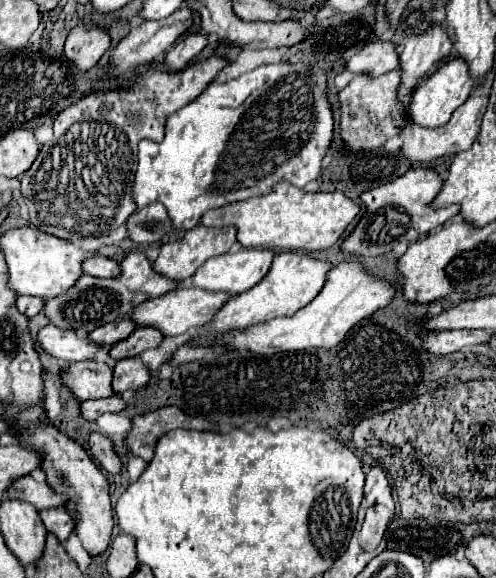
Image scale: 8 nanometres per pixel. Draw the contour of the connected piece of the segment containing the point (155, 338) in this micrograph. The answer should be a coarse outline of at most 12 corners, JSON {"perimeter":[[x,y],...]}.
{"perimeter":[[136,328],[128,338],[110,346],[112,360],[134,358],[158,348],[162,334]]}

